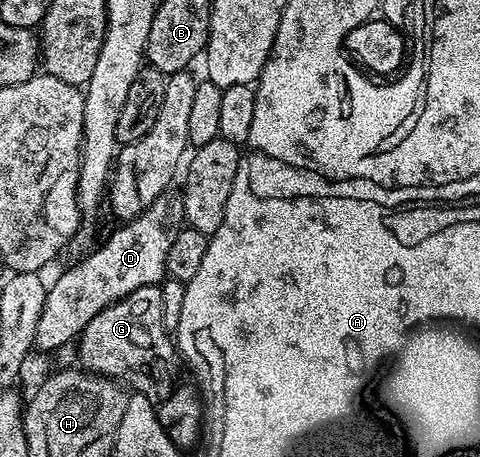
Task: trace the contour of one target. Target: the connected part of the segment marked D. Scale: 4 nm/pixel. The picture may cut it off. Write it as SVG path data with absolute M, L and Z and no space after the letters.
M169 191L154 199L150 207L133 221L125 221L108 237L108 242L99 249L93 248L87 255L81 256L77 265L72 265L56 282L47 286L45 306L38 319L35 348L40 351L53 351L62 344L70 344L79 338L80 333L106 307L115 301L121 301L126 295L138 291L138 287L160 285L168 272L168 256L174 239L180 233L184 220L184 198L179 192Z

